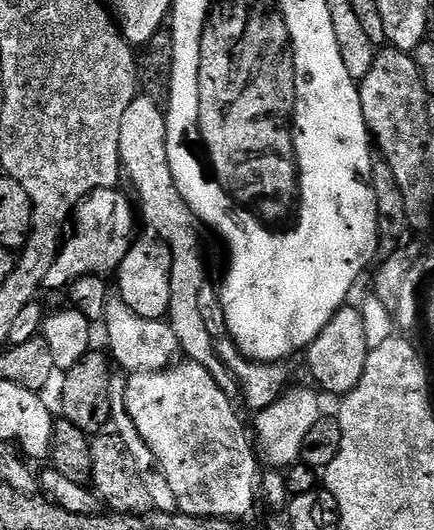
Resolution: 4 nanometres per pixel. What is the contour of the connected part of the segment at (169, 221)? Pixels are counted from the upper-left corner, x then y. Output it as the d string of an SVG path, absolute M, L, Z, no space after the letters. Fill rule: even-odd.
M144 94L135 96L132 106L124 110L124 119L120 122L120 165L121 171L132 182L132 190L139 217L152 229L170 242L172 262L168 264L171 278L170 296L176 296L176 290L186 291L189 279L200 280L203 277L202 260L198 248L198 238L193 215L181 201L175 189L175 182L168 166L168 146L166 145L166 112L159 101Z

